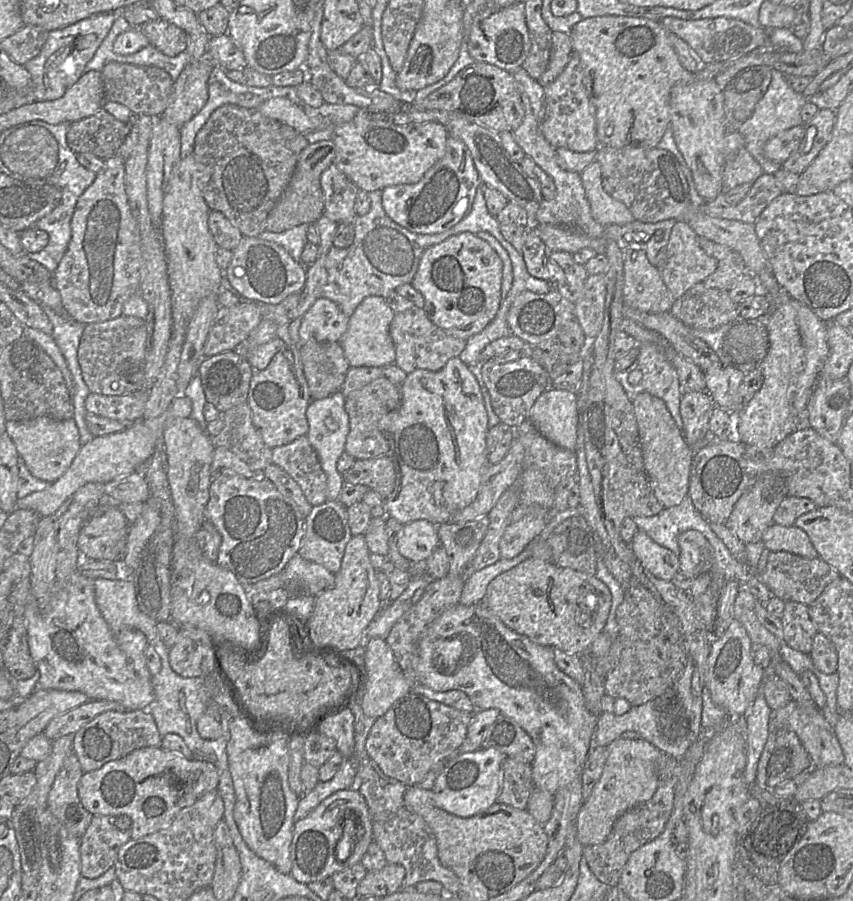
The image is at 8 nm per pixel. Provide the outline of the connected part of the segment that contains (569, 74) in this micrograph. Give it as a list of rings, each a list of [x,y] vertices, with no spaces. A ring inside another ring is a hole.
[[[572,52],[562,73],[543,89],[546,112],[541,132],[549,144],[555,149],[564,147],[574,152],[597,151],[600,144],[596,133],[596,118],[583,83],[583,67],[579,55]]]

